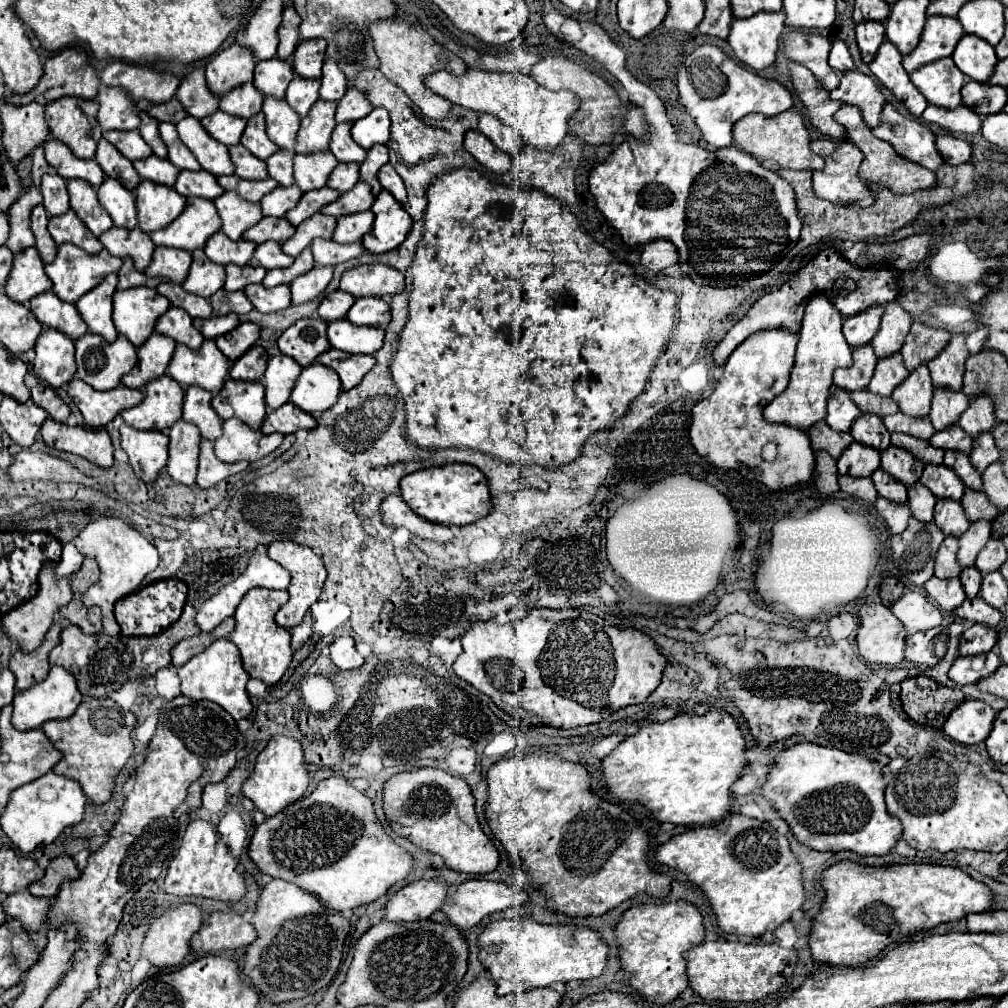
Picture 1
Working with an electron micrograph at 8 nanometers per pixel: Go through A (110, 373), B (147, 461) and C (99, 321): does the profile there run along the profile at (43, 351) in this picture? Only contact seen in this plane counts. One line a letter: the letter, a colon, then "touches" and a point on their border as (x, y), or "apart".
A: touches (74, 359)
B: apart
C: apart

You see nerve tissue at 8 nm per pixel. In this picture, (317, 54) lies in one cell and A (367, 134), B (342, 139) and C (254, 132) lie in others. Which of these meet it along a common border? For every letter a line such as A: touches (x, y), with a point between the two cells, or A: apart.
A: apart
B: apart
C: apart

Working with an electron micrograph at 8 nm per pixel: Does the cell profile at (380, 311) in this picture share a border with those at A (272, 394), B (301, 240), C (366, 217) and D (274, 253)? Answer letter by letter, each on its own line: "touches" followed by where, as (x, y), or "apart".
A: apart
B: apart
C: apart
D: apart

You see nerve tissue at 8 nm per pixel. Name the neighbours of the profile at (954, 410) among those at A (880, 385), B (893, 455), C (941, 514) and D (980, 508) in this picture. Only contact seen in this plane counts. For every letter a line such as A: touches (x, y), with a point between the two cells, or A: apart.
A: apart
B: apart
C: apart
D: apart

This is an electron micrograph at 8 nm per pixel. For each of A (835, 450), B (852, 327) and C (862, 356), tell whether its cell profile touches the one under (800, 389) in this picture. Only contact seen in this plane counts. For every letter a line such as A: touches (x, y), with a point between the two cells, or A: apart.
A: touches (815, 423)
B: touches (843, 335)
C: touches (843, 367)

